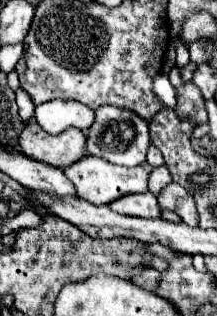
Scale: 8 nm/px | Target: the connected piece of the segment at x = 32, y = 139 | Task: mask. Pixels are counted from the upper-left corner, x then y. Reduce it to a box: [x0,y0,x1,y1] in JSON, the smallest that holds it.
[19,119,87,169]

